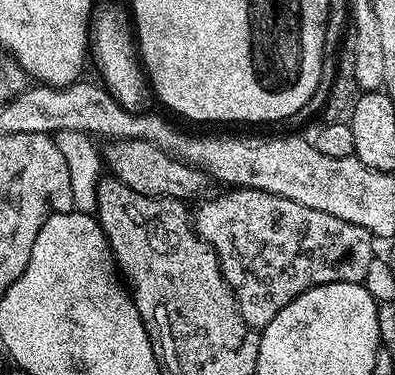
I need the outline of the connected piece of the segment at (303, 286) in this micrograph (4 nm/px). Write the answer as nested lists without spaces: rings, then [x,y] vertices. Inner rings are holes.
[[[232,187],[223,191],[227,192],[212,200],[203,198],[198,201],[199,209],[196,212],[194,209],[193,223],[197,235],[217,254],[219,269],[223,271],[225,282],[233,290],[241,318],[245,318],[250,328],[261,330],[269,326],[269,322],[273,322],[273,318],[277,318],[277,314],[285,310],[289,302],[311,288],[333,282],[361,284],[366,281],[367,271],[371,261],[376,259],[377,252],[371,245],[371,233],[361,226],[256,188]]]

